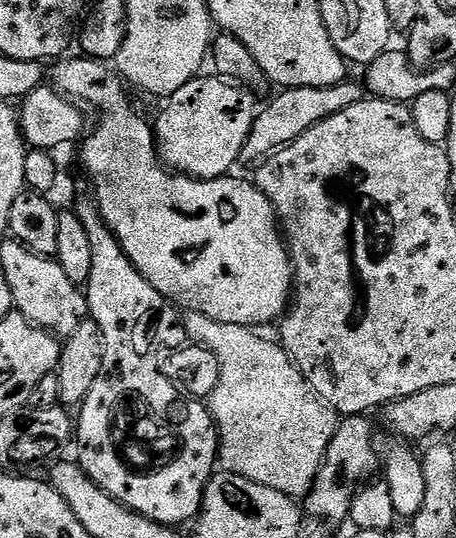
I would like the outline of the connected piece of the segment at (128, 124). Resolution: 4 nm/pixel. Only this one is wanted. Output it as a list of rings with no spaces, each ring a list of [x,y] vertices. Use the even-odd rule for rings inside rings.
[[[80,58],[81,60],[67,59],[60,59],[54,65],[54,67],[56,66],[55,73],[52,76],[50,73],[49,80],[56,92],[68,98],[74,98],[84,105],[92,104],[99,111],[99,121],[96,122],[95,129],[91,132],[91,137],[89,137],[89,132],[86,139],[82,141],[82,144],[84,143],[83,168],[87,171],[88,178],[91,179],[89,184],[95,193],[95,201],[99,204],[99,214],[109,226],[109,230],[114,232],[116,238],[119,239],[119,245],[125,250],[129,262],[133,262],[133,266],[137,266],[137,270],[146,278],[149,286],[153,286],[153,290],[160,292],[164,298],[171,301],[180,310],[205,314],[217,322],[229,322],[233,326],[258,329],[260,327],[259,324],[273,323],[272,325],[274,325],[286,313],[293,299],[293,269],[291,267],[291,253],[287,250],[281,225],[275,215],[275,207],[269,202],[269,198],[265,198],[262,190],[256,188],[250,179],[231,180],[232,178],[220,178],[218,180],[194,180],[192,176],[184,176],[180,173],[172,172],[159,159],[159,150],[155,146],[155,130],[152,121],[150,119],[147,121],[135,109],[135,104],[131,101],[130,96],[132,93],[129,91],[128,85],[121,79],[118,71],[112,70],[101,60],[88,58]]]

